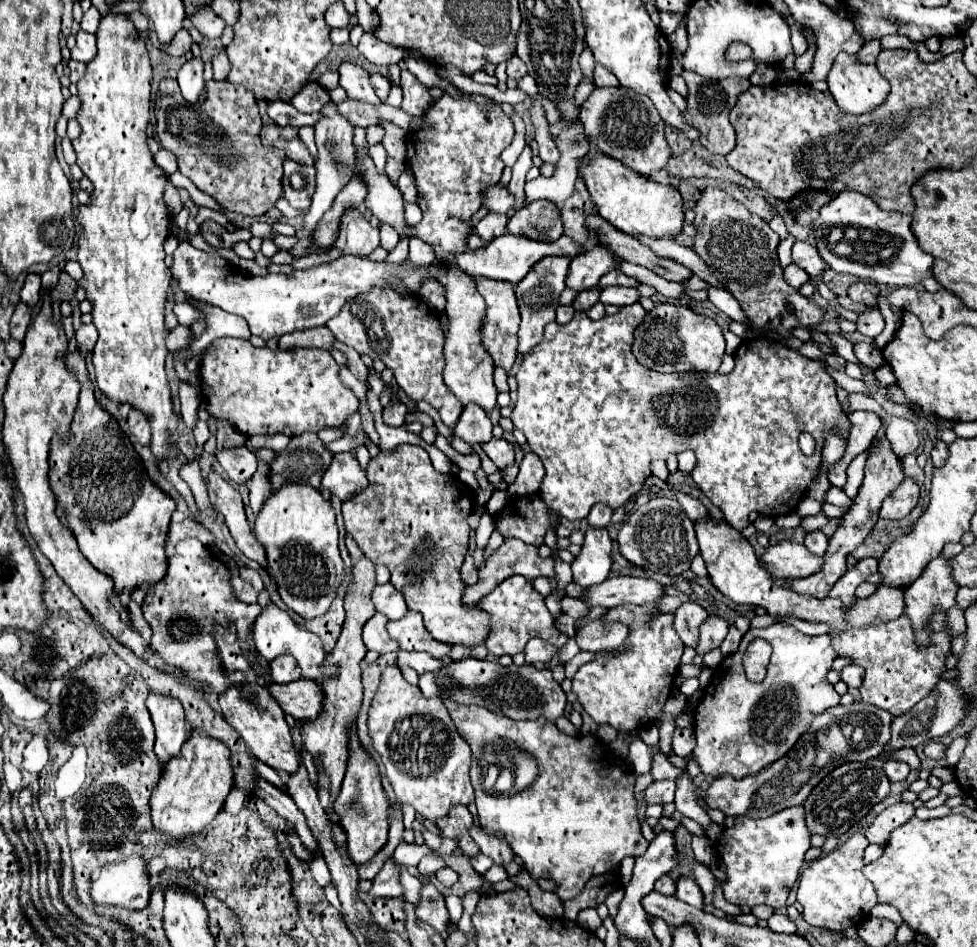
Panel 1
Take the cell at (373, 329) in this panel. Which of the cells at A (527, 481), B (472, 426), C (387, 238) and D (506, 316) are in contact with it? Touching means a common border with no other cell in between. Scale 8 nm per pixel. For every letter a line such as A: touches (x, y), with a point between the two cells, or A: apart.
A: apart
B: touches (459, 417)
C: apart
D: apart

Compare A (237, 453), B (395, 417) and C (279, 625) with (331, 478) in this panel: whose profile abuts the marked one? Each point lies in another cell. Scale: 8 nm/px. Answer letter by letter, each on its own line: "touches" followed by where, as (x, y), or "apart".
A: apart
B: apart
C: apart

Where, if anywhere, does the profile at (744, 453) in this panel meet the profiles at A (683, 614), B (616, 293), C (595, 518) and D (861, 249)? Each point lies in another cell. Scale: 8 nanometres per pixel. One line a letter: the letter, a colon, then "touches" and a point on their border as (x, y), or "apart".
A: apart
B: touches (629, 304)
C: touches (601, 504)
D: apart

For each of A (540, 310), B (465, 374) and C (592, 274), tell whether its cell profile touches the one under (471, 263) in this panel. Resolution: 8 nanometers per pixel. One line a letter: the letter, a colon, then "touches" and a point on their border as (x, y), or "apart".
A: touches (539, 260)
B: touches (462, 270)
C: touches (579, 253)

